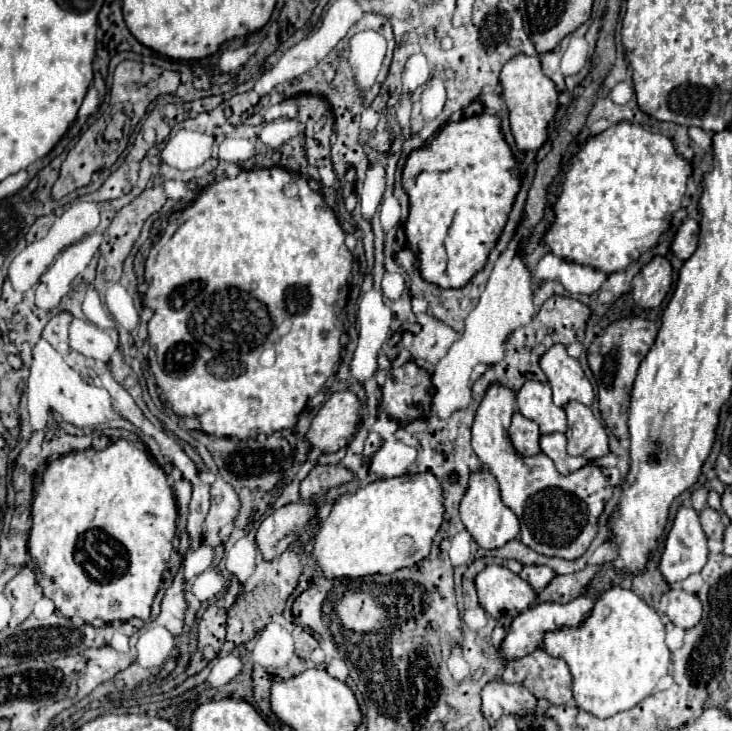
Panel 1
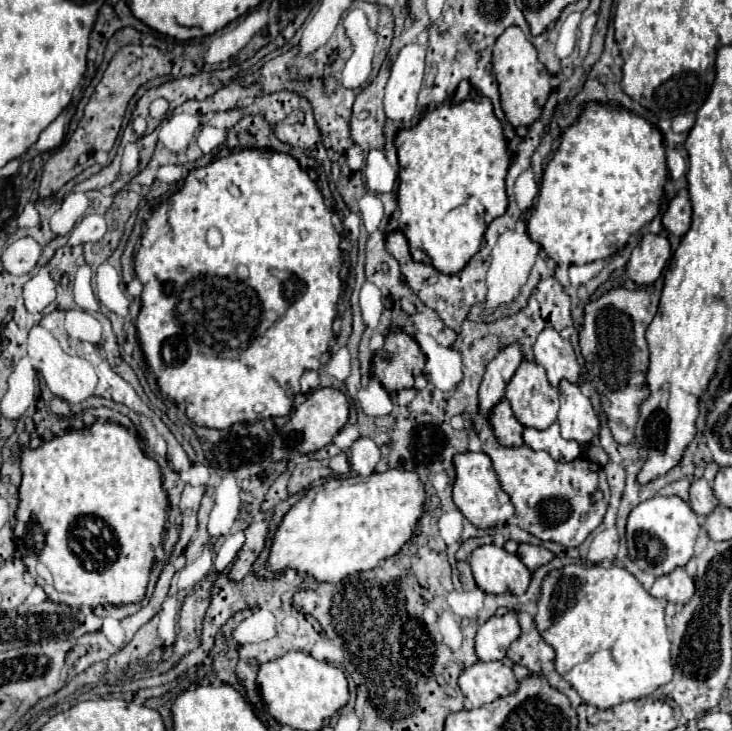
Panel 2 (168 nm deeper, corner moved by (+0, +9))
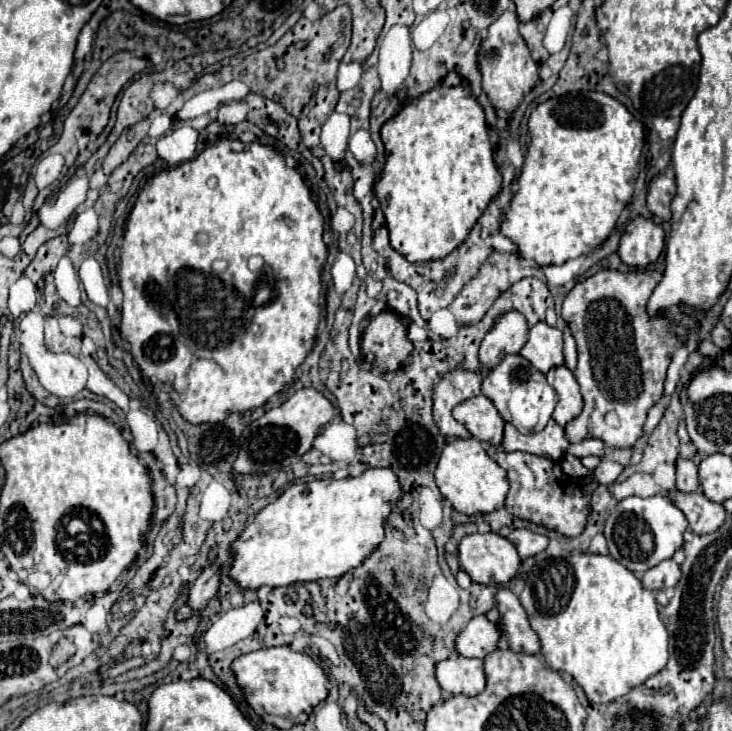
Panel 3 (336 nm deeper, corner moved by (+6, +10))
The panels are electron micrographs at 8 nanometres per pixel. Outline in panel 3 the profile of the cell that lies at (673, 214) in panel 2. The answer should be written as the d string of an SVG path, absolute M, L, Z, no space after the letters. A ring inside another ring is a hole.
M663 172L653 176L647 188L647 208L653 216L667 222L671 220L671 200L675 196L675 176L671 172Z

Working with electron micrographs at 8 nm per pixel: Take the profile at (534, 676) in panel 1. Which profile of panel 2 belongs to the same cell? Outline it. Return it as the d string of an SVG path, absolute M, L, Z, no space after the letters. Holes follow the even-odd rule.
M521 611L519 623L523 633L517 641L511 643L511 647L507 649L507 657L513 663L525 665L533 675L545 677L551 687L557 687L561 683L561 675L555 671L555 651L543 641L529 613Z

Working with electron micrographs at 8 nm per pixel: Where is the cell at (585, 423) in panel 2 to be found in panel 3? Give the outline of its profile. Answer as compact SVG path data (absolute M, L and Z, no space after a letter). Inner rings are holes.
M563 364L563 366L555 366L547 372L547 382L555 388L557 392L557 406L553 412L553 420L557 420L557 424L565 426L569 420L573 420L573 416L577 416L577 412L581 412L581 404L583 404L583 396L579 392L579 384L573 376L573 372Z

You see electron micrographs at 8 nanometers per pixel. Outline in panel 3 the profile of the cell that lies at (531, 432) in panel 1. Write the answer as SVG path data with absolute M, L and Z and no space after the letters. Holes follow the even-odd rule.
M483 394L463 400L461 404L457 404L451 410L451 414L477 440L481 440L485 444L493 444L493 446L497 446L501 442L505 420L499 416L493 402L489 398L485 398Z

